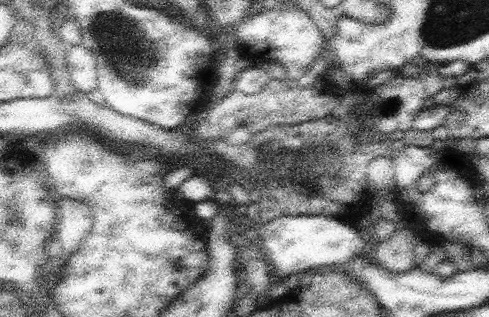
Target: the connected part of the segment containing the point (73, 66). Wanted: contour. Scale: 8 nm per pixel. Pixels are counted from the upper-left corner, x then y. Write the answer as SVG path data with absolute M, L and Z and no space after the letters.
M84 44L67 51L66 60L74 86L80 94L88 94L97 87L97 61L95 55Z

